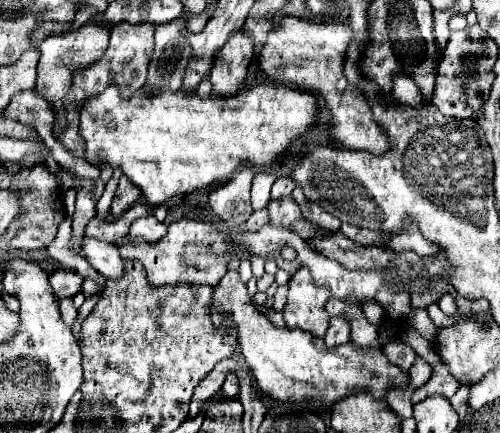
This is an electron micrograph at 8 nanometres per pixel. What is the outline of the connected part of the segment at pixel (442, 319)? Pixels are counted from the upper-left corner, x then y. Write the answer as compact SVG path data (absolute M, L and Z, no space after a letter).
M430 304L426 310L428 310L428 316L432 318L432 322L434 322L438 328L444 328L444 326L450 326L450 324L456 322L452 316L446 316L446 314L438 308L438 304Z

